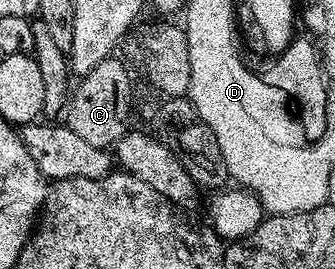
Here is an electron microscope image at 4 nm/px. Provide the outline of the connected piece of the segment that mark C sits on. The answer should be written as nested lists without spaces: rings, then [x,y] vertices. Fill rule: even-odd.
[[[109,57],[98,61],[90,73],[79,76],[66,108],[66,125],[74,129],[74,133],[83,137],[89,145],[108,149],[130,130],[128,114],[131,111],[132,79],[116,57]]]

